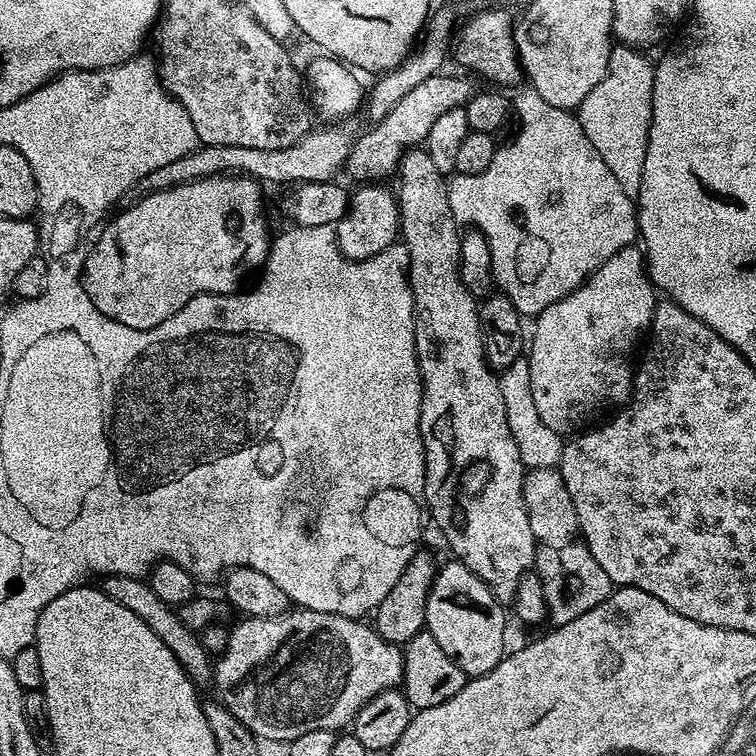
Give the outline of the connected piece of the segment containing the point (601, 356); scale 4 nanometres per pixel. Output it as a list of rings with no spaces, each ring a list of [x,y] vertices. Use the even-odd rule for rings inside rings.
[[[639,247],[619,248],[618,254],[588,277],[588,281],[566,298],[546,306],[535,317],[536,329],[530,332],[530,347],[526,359],[530,366],[530,391],[534,393],[534,406],[542,422],[550,430],[561,434],[575,433],[583,429],[584,424],[599,408],[607,404],[620,406],[631,397],[633,365],[624,364],[624,359],[632,352],[632,347],[652,326],[652,317],[656,315],[658,292],[646,271],[646,257]]]

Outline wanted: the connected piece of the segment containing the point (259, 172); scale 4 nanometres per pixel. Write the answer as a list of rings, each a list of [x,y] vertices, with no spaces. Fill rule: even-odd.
[[[328,122],[323,126],[313,127],[311,132],[307,132],[294,146],[288,146],[286,150],[254,150],[251,146],[218,146],[217,144],[197,146],[190,154],[182,154],[182,158],[169,162],[167,166],[158,166],[158,170],[146,174],[146,178],[137,180],[136,187],[124,195],[123,203],[130,205],[149,192],[166,190],[174,186],[182,186],[186,182],[221,174],[251,176],[253,180],[263,182],[265,185],[268,183],[299,186],[310,182],[332,180],[335,172],[339,168],[341,171],[347,165],[348,156],[352,152],[354,133],[352,134],[348,126],[344,122]]]

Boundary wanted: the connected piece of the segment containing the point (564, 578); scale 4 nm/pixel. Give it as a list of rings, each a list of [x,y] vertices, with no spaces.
[[[573,542],[561,548],[541,547],[536,553],[535,575],[540,577],[540,585],[548,603],[548,615],[553,625],[569,624],[574,618],[594,610],[611,596],[614,591],[612,579],[594,562],[594,554],[583,543]]]

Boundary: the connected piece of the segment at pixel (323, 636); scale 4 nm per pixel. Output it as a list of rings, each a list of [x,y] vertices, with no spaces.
[[[308,608],[290,610],[287,615],[278,618],[244,618],[241,624],[234,627],[228,633],[228,645],[226,650],[219,653],[214,664],[214,688],[220,691],[219,699],[224,707],[232,711],[240,721],[248,727],[261,741],[281,740],[287,742],[298,738],[298,734],[307,734],[310,730],[344,730],[355,721],[356,715],[380,692],[391,692],[403,681],[404,678],[404,653],[401,645],[391,644],[376,633],[375,627],[363,619],[351,620],[338,614],[326,614],[325,612],[312,612]]]

